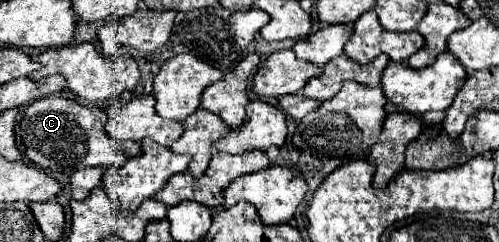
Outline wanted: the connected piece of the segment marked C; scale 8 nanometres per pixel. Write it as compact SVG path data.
M42 97L30 103L26 109L20 129L22 129L22 143L24 153L30 163L42 169L46 175L54 177L60 185L70 185L68 175L74 169L86 167L120 167L130 157L140 153L140 143L136 141L114 141L104 125L106 113L98 107L84 107L66 97Z

